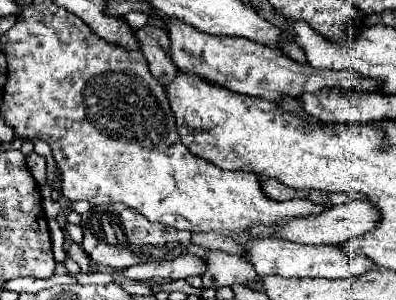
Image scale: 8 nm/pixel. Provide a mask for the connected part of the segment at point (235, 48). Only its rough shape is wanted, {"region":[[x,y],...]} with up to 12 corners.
{"region":[[165,19],[175,65],[233,93],[275,101],[325,87],[379,91],[245,37]]}

